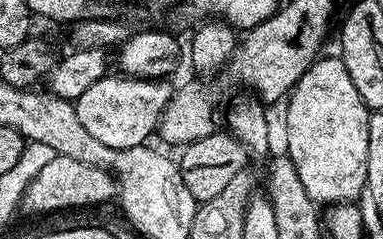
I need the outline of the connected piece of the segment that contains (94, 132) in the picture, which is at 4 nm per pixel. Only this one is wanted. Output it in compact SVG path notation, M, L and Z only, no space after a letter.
M107 75L101 77L96 83L92 83L92 87L88 87L88 91L84 91L84 95L80 95L78 100L74 102L76 115L80 119L84 131L88 131L88 135L92 135L97 141L104 143L104 147L127 149L128 147L145 145L151 140L149 137L153 133L155 136L156 130L161 126L162 116L166 114L172 92L172 85L169 85L171 82L166 79L117 76Z

